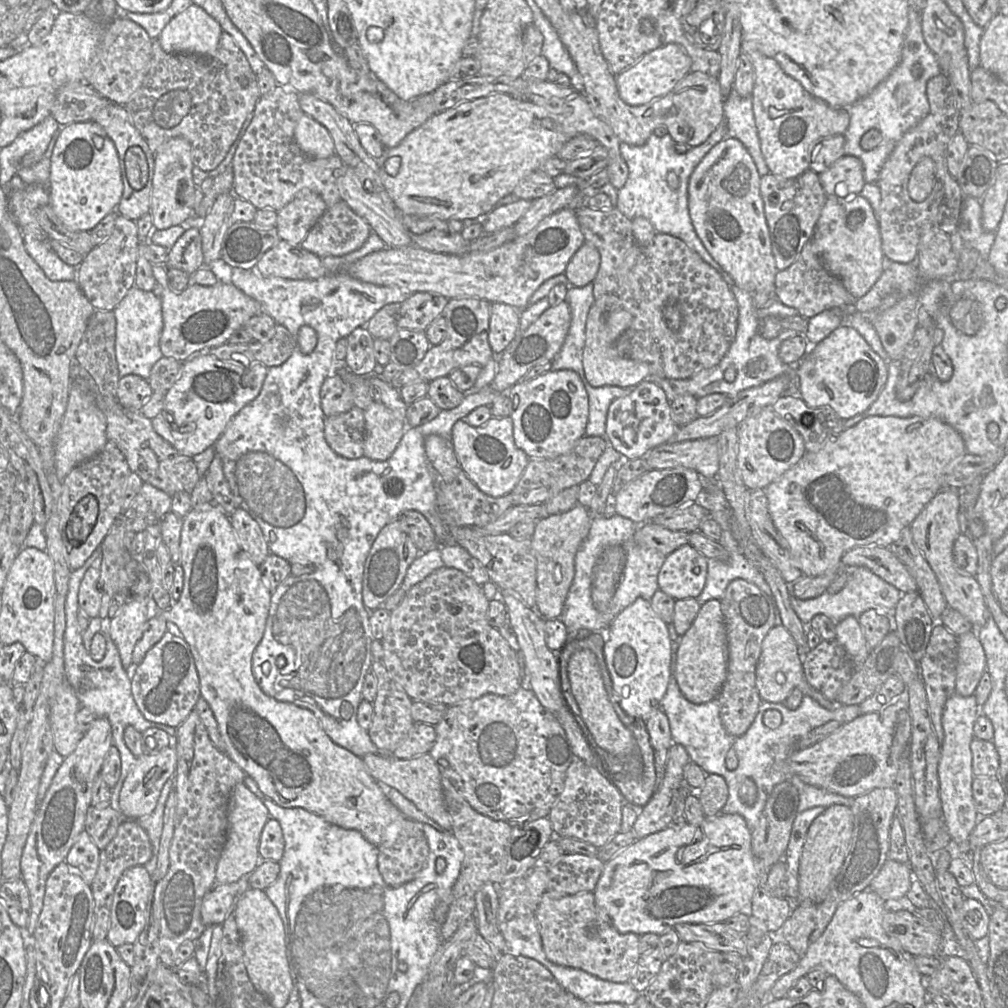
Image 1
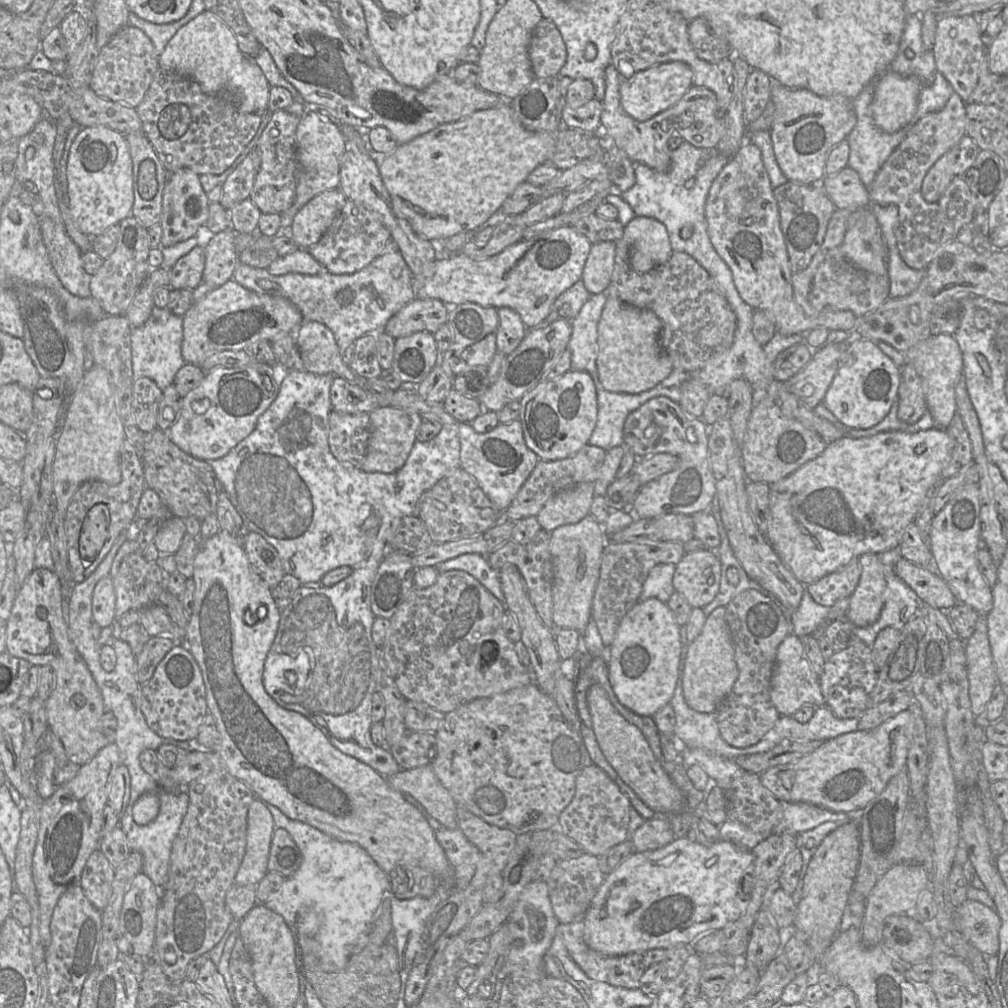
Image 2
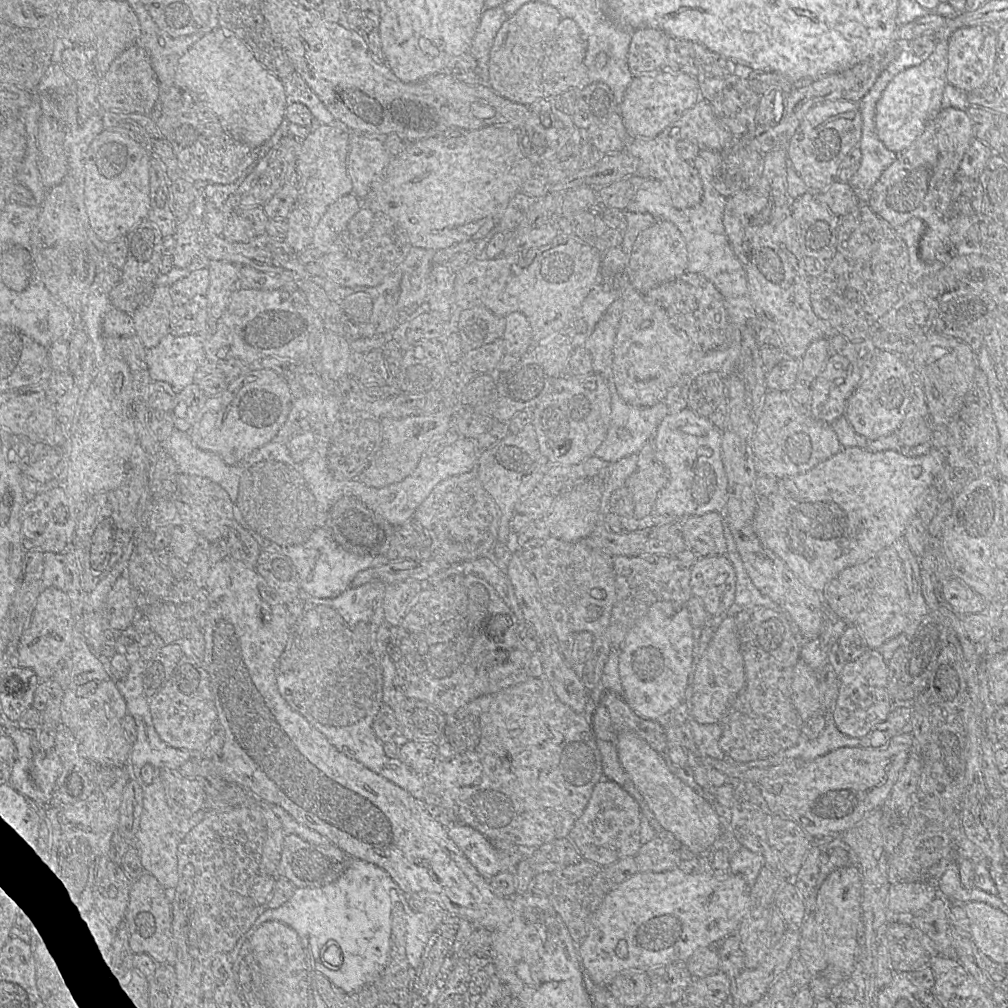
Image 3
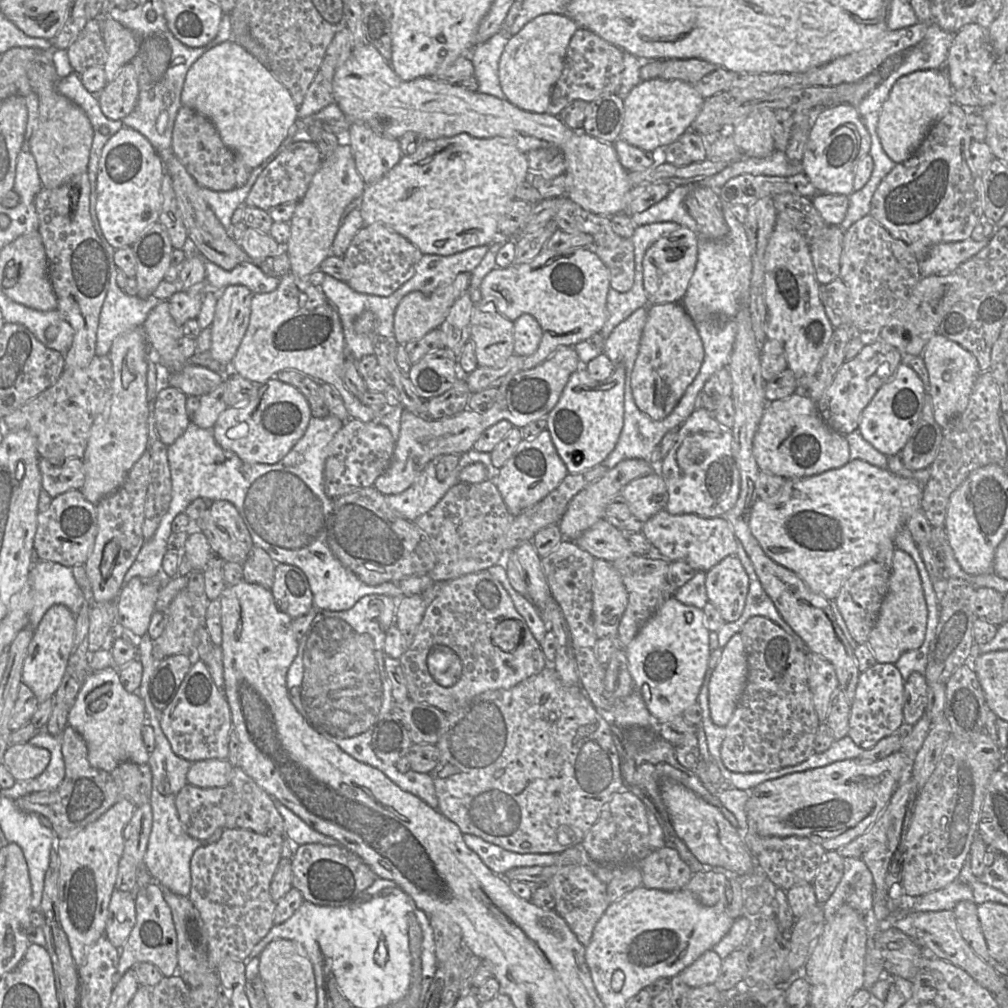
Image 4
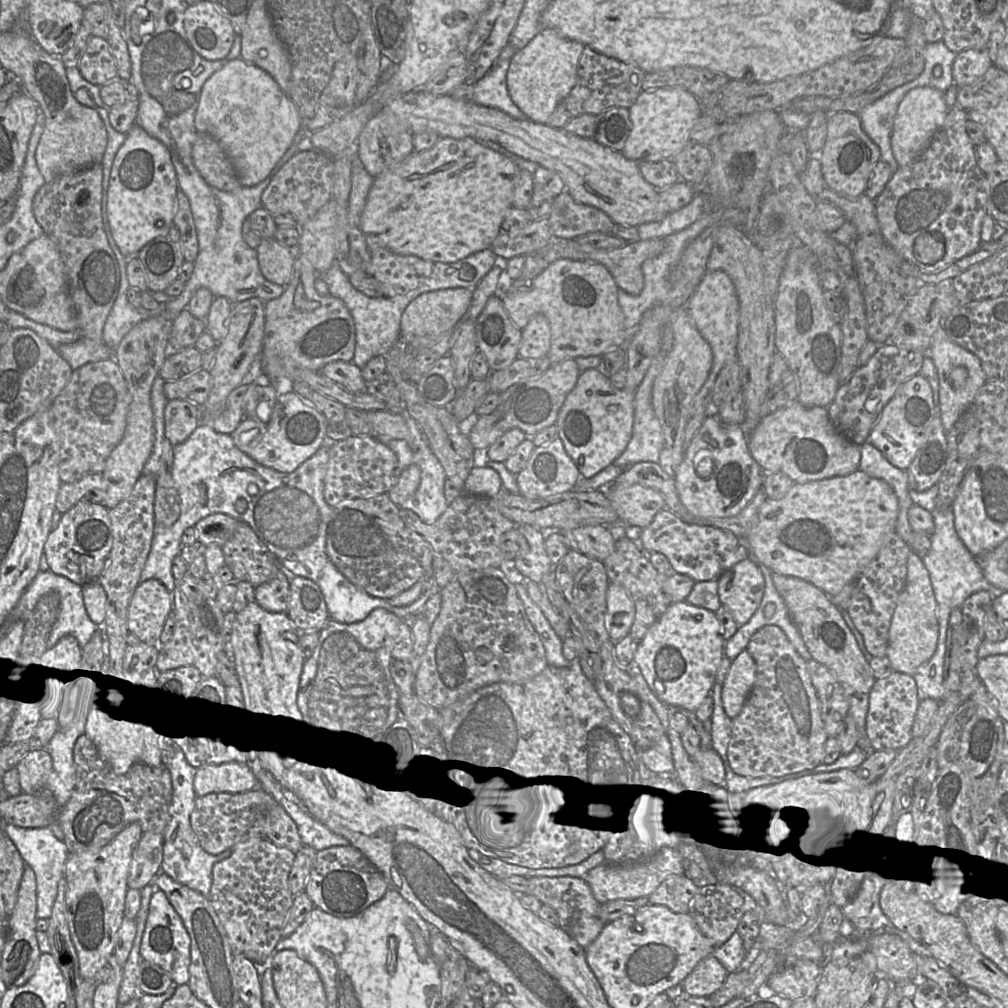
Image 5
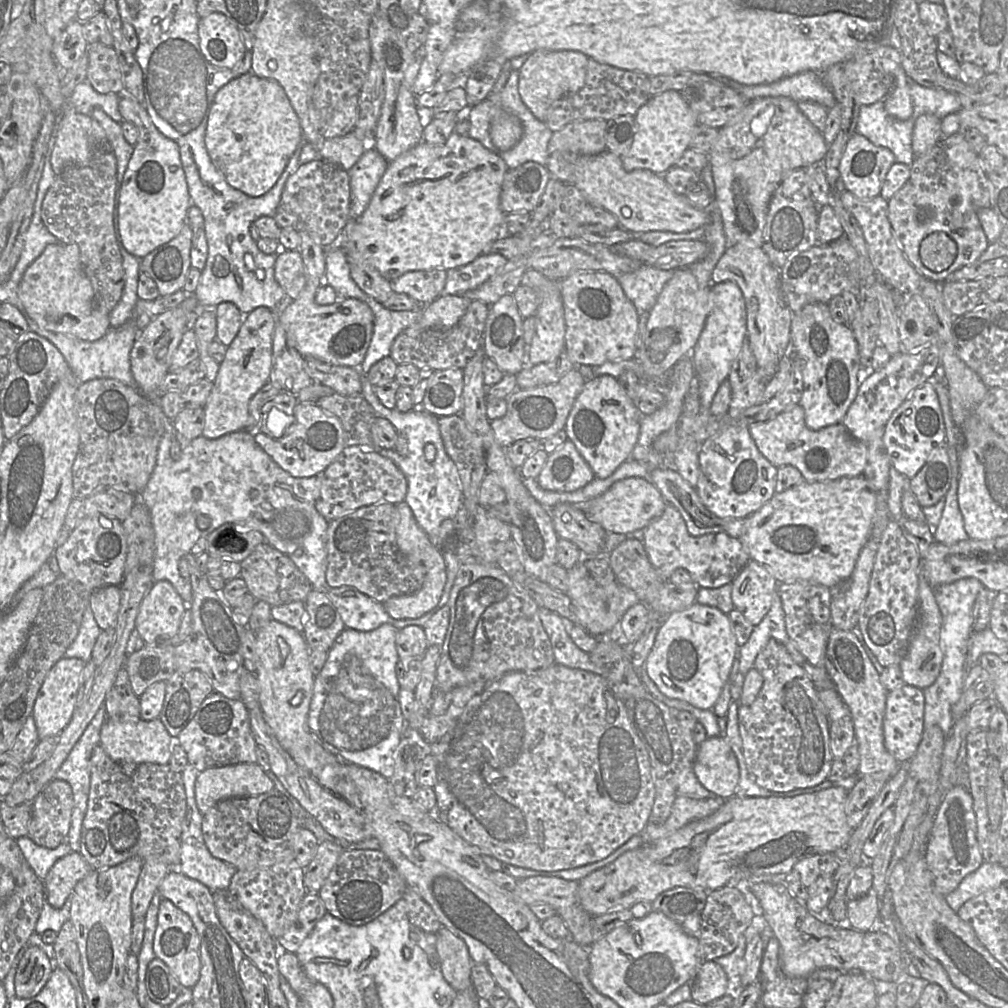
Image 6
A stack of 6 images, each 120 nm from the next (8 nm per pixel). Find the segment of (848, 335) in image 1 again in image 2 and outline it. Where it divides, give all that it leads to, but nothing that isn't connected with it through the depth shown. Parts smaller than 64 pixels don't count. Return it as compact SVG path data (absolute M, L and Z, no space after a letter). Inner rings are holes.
M854 328L849 333L847 342L854 362L838 368L822 404L847 429L868 429L880 423L889 413L894 401L899 398L900 369L873 341L860 338Z

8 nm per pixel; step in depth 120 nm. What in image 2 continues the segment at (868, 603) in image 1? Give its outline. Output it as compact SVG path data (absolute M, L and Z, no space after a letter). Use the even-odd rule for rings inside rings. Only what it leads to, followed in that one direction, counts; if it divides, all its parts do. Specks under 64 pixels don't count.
M898 548L887 550L879 555L886 581L883 608L875 623L865 627L853 625L854 636L869 647L872 647L882 629L893 627L900 630L920 607L920 601L915 592L895 573L895 564L903 558ZM805 591L800 605L791 611L793 633L799 638L812 635L820 625L826 623L829 611L830 607L818 604Z

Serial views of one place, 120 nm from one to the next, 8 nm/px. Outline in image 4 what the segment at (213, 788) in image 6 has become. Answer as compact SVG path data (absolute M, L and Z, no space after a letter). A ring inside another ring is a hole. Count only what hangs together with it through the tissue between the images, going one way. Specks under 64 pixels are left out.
M200 760L191 764L187 783L200 788L224 787L231 779L233 768L228 760Z

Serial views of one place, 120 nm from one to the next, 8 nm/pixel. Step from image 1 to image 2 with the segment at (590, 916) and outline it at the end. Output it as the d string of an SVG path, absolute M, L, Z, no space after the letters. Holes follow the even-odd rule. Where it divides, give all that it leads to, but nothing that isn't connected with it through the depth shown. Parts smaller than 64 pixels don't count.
M583 919L568 924L559 923L556 933L560 933L563 943L573 961L591 979L616 987L637 989L645 971L642 953L630 953L621 956L607 956L589 948L583 939Z

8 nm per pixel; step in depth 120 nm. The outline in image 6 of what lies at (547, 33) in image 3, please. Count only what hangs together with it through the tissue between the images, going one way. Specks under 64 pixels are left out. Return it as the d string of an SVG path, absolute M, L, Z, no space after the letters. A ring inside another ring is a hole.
M536 50L529 54L519 70L518 89L521 100L538 120L545 123L547 112L556 101L584 87L588 59L573 50Z

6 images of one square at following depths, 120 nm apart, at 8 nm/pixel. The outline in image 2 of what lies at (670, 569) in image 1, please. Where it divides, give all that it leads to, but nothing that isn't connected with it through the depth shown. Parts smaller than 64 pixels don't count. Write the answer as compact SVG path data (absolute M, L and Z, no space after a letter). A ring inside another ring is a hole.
M715 551L685 553L675 565L673 587L693 608L703 609L719 591L721 563Z

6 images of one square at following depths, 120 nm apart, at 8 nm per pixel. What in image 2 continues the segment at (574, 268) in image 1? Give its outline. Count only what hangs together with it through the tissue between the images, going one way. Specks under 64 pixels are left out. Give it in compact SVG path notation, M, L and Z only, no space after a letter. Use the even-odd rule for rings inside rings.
M614 242L592 244L581 277L581 281L591 294L604 293L609 289L615 265L615 254Z

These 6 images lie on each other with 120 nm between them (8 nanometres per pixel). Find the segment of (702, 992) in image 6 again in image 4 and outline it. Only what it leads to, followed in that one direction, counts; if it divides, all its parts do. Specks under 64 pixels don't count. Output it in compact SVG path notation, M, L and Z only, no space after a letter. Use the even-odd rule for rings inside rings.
M713 950L704 952L679 975L689 988L715 984L722 967L722 958Z

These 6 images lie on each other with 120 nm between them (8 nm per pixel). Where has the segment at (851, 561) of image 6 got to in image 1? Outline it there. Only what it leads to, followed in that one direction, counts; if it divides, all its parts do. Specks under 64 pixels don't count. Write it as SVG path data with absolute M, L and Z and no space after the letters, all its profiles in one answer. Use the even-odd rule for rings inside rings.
M868 416L850 428L843 429L840 433L828 440L816 452L805 452L802 458L769 484L765 490L768 510L773 524L778 533L784 538L795 565L801 570L803 576L821 576L827 571L841 566L842 556L849 550L859 546L881 546L889 548L900 536L901 531L909 527L930 500L942 488L942 479L951 473L963 456L967 453L961 435L950 425L937 418L922 417L896 417L896 416Z

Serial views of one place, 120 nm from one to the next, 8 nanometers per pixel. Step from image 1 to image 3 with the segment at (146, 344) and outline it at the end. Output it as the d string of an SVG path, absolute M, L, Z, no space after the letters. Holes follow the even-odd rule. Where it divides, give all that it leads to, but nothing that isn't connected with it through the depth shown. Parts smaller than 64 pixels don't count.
M193 332L177 336L167 334L159 344L146 349L146 362L153 381L168 383L178 393L195 381L195 373L208 363L203 335Z

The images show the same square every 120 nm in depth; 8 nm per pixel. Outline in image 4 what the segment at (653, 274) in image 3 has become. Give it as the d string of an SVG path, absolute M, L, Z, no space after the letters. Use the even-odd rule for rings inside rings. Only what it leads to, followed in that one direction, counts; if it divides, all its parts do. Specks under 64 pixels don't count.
M686 227L663 236L650 246L643 258L643 285L650 305L681 303L694 274L698 256L698 235Z

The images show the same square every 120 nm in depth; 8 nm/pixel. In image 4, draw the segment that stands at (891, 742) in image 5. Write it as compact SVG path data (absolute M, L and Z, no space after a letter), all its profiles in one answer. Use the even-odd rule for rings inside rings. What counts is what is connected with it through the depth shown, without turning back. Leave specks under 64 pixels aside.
M877 662L860 672L850 706L848 737L864 750L873 748L882 738L896 733L904 724L904 679L894 664Z

